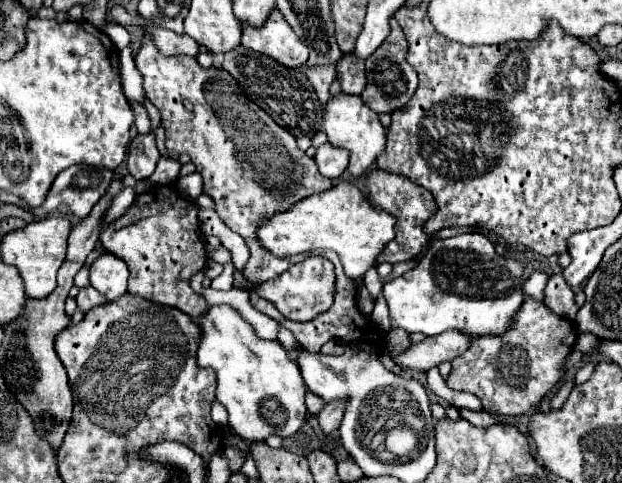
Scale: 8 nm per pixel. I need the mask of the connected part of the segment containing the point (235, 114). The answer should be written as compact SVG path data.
M142 35L142 47L138 49L134 61L144 77L144 91L148 99L162 113L162 125L166 127L166 149L190 155L190 161L200 167L198 171L204 177L204 193L216 201L216 213L232 231L242 235L250 247L252 255L244 267L248 281L260 283L288 271L294 265L294 259L280 259L268 251L262 251L254 239L254 227L258 227L258 219L262 219L262 215L274 215L274 211L284 211L290 207L290 203L304 199L306 195L330 189L332 179L320 175L314 159L308 157L306 151L298 149L296 137L280 127L274 119L270 119L270 115L266 115L266 111L262 111L256 103L252 103L238 87L238 83L234 83L234 77L228 71L206 71L196 63L194 57L186 55L166 57L156 47L152 35Z

